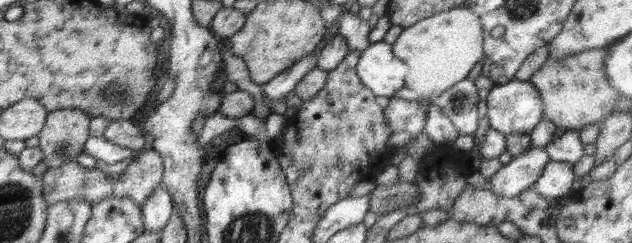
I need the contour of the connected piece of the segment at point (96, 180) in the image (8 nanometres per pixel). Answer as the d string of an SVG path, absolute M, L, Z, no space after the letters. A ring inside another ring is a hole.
M70 161L60 167L50 168L43 175L43 198L49 206L80 196L92 205L113 196L113 183L108 180L106 173L100 169L82 167L77 161Z

